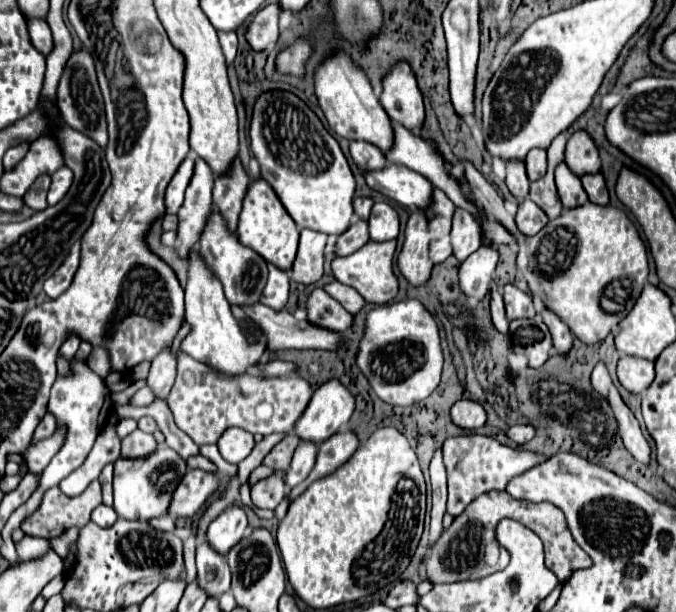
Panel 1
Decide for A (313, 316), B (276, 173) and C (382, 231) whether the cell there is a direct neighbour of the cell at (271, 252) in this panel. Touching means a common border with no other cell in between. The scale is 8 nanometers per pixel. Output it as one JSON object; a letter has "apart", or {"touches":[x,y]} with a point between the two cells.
{"A":"apart","B":{"touches":[280,201]},"C":"apart"}

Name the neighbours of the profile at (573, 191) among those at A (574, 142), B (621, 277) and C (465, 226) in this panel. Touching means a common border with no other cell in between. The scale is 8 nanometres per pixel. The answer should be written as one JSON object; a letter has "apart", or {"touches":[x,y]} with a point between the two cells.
{"A":{"touches":[571,170]},"B":{"touches":[576,206]},"C":"apart"}

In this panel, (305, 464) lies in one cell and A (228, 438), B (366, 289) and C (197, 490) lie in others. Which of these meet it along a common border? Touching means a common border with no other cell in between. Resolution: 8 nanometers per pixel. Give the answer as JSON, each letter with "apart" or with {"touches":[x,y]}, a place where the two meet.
{"A":"apart","B":"apart","C":"apart"}

